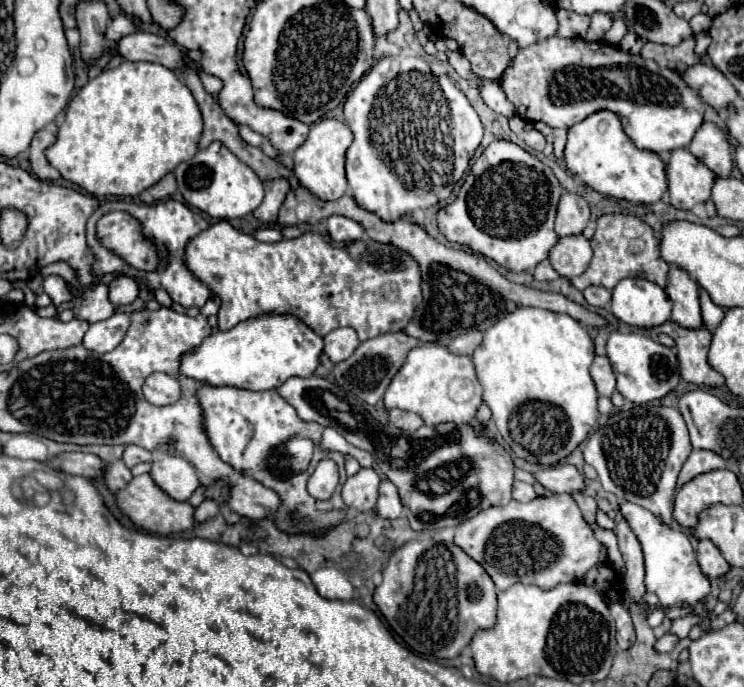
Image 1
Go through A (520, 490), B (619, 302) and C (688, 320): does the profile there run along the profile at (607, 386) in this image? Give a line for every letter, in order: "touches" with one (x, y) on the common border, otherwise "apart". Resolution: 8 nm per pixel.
A: apart
B: apart
C: apart

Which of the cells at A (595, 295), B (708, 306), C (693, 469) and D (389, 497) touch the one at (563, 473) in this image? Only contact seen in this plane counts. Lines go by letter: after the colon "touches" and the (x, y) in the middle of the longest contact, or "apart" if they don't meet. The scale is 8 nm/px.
A: apart
B: apart
C: apart
D: apart

